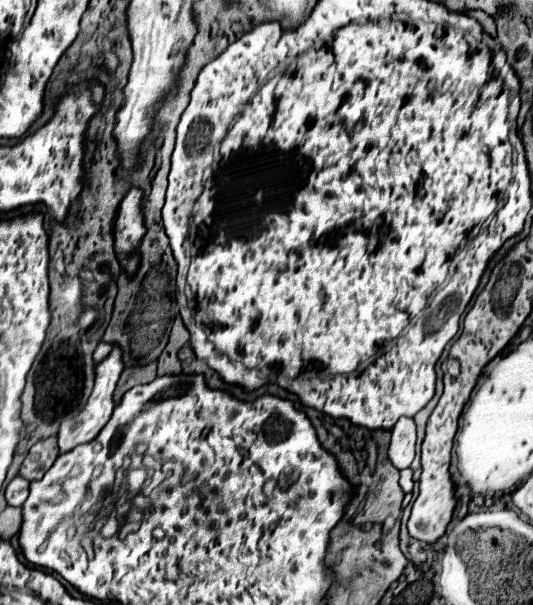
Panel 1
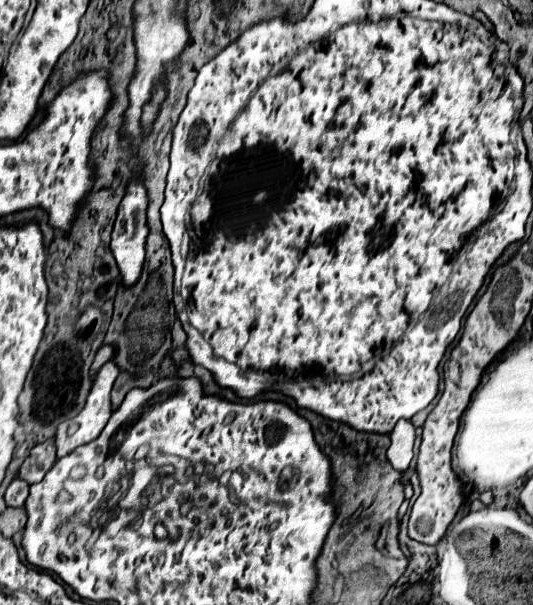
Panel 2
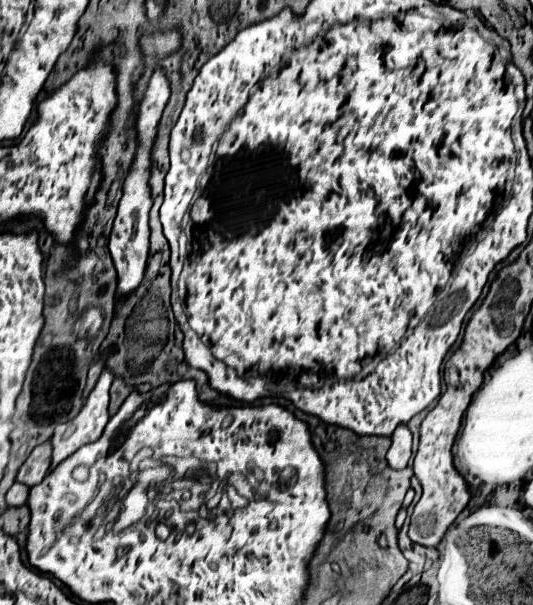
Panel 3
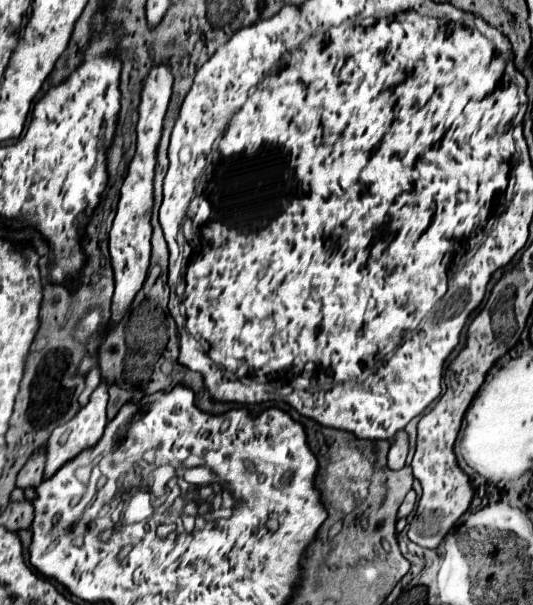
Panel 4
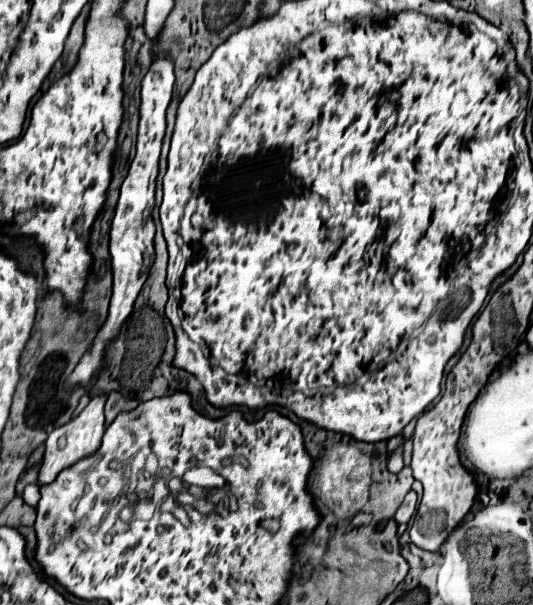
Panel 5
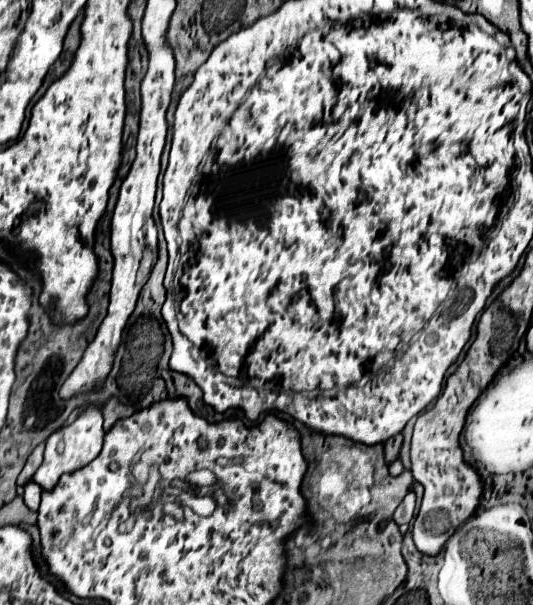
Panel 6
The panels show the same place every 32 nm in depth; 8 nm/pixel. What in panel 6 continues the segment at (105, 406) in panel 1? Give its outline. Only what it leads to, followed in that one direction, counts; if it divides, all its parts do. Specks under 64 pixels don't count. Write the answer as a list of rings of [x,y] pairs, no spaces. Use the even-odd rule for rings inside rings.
[[[92,404],[72,424],[62,426],[56,432],[52,432],[50,438],[46,440],[44,462],[36,470],[34,482],[38,482],[44,490],[48,490],[48,488],[52,488],[56,484],[56,480],[60,478],[60,474],[74,472],[76,468],[88,464],[90,460],[94,460],[94,456],[98,456],[98,452],[102,448],[102,438],[104,438],[102,422],[104,422],[104,418],[102,418],[102,406],[100,404]]]

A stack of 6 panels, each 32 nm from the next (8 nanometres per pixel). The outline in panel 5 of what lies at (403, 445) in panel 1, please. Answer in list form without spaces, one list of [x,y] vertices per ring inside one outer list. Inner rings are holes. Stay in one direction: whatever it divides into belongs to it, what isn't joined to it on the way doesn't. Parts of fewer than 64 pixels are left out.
[[[398,446],[390,456],[388,456],[388,470],[390,472],[400,472],[404,468],[404,448]]]

